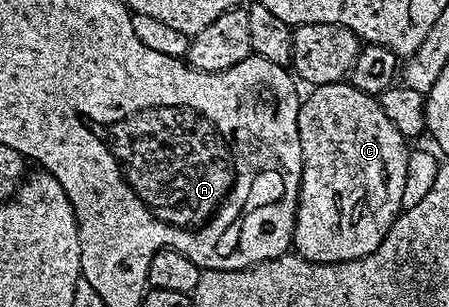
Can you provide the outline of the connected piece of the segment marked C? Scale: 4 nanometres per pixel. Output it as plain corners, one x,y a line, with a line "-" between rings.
350,85
316,87
310,93
312,95
308,99
306,96
300,102
297,117
297,129
301,137
301,153
303,154
303,185
299,190
299,212
295,218
293,247
302,259
308,259
310,263
348,263
354,259
364,259
366,255
378,249
381,241
385,241
389,229
395,223
395,218
403,211
401,193
405,193
405,169
409,143
401,133
397,133
397,125
393,125
393,121
385,117
385,109
381,109
376,96
361,93
361,89

